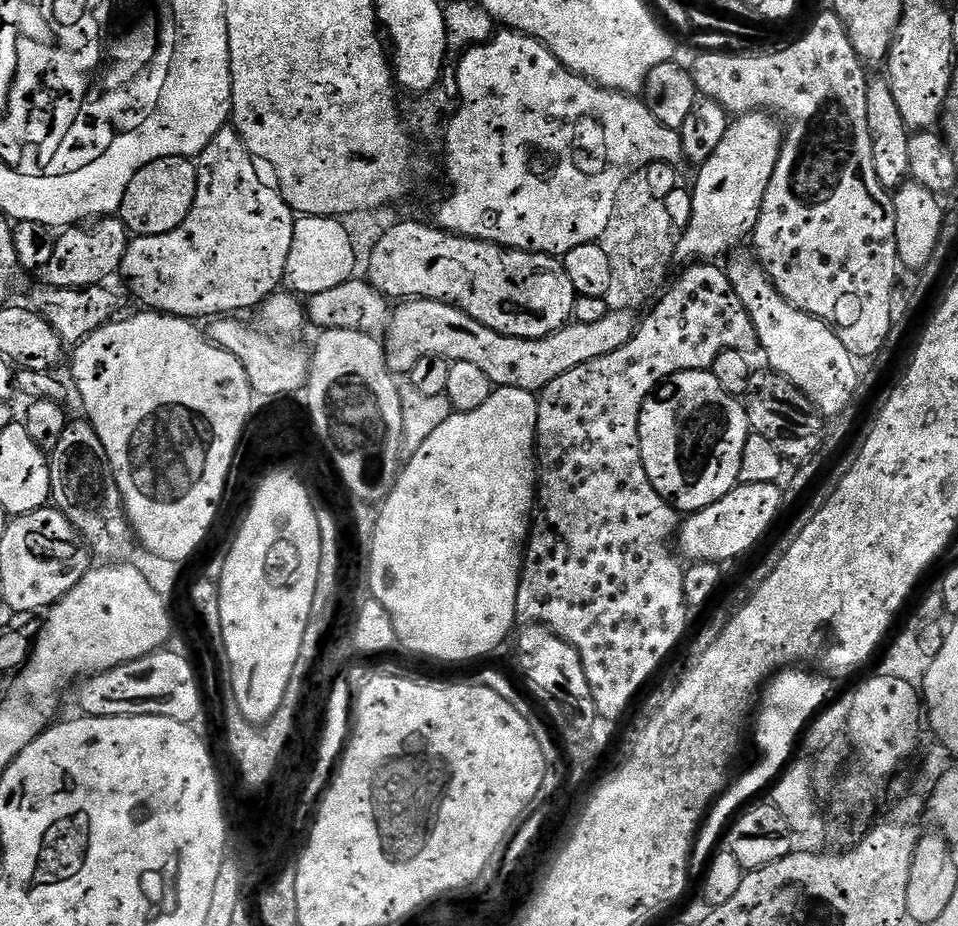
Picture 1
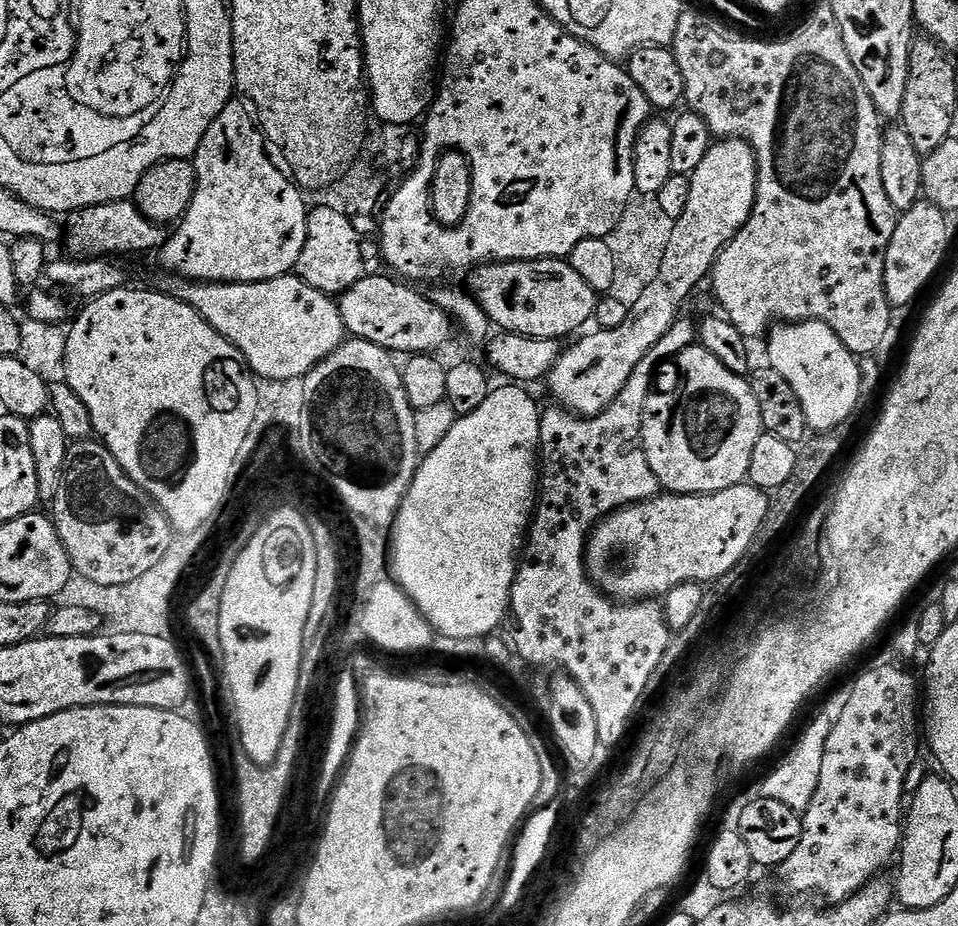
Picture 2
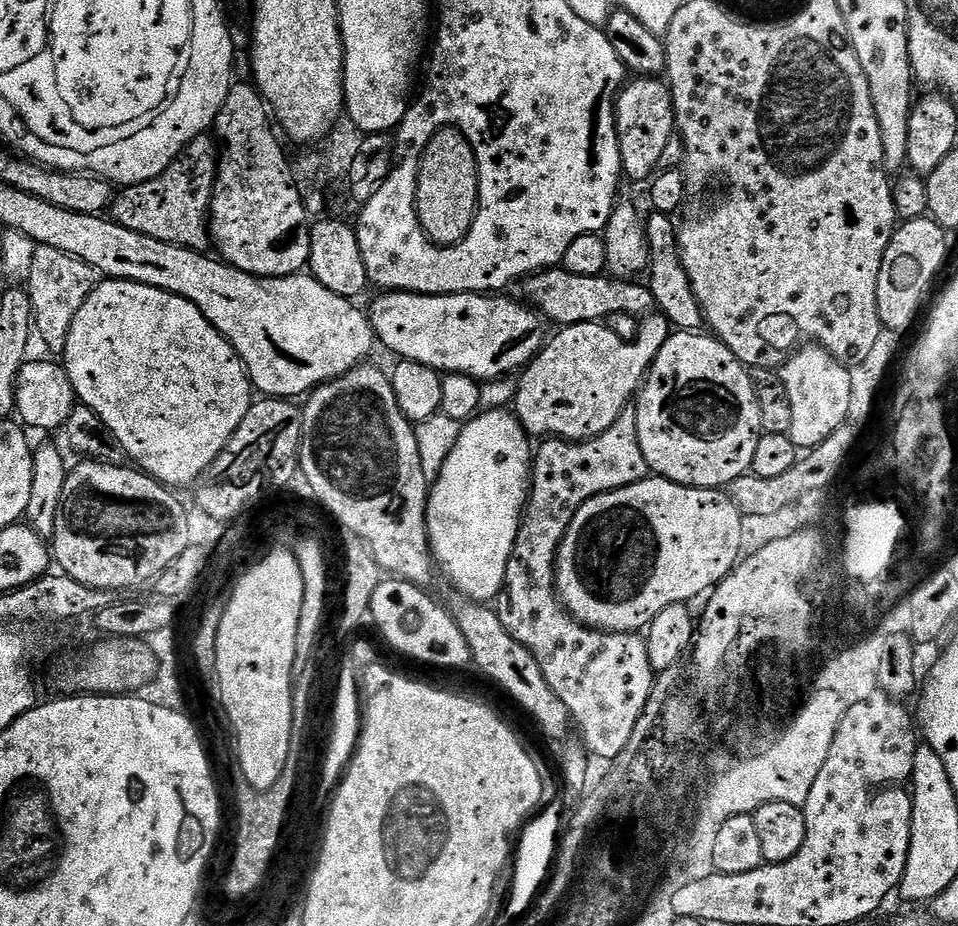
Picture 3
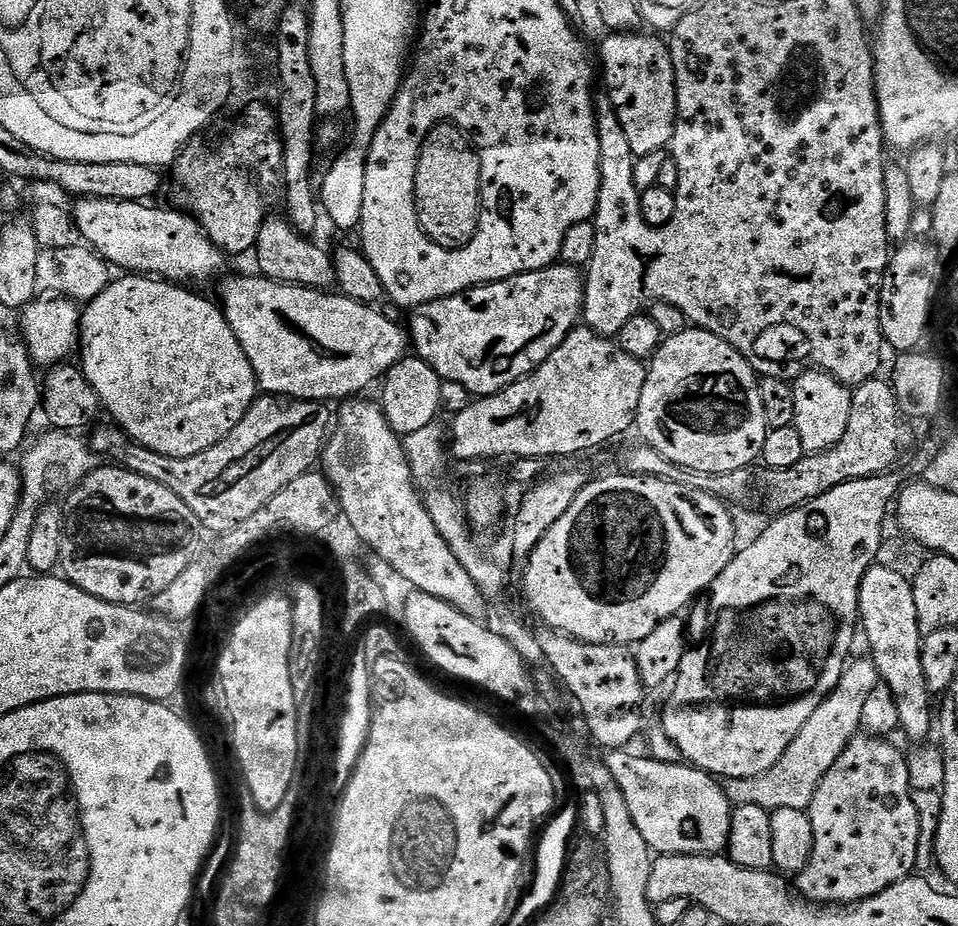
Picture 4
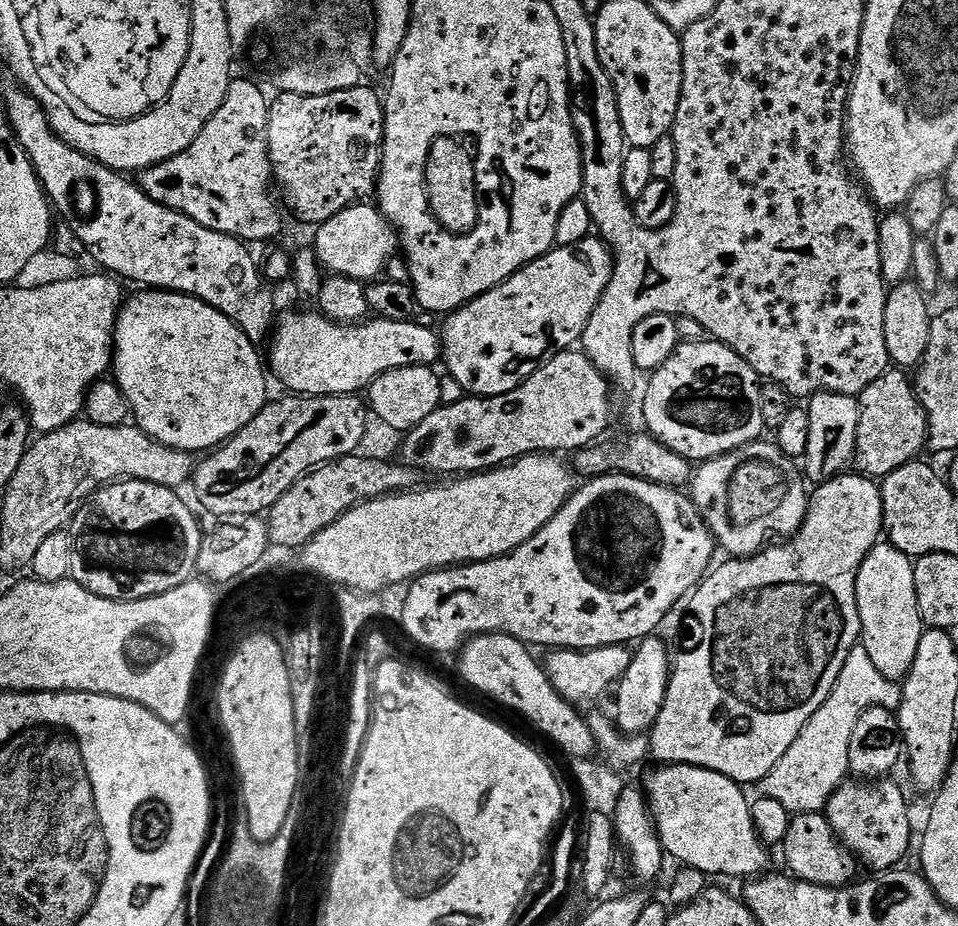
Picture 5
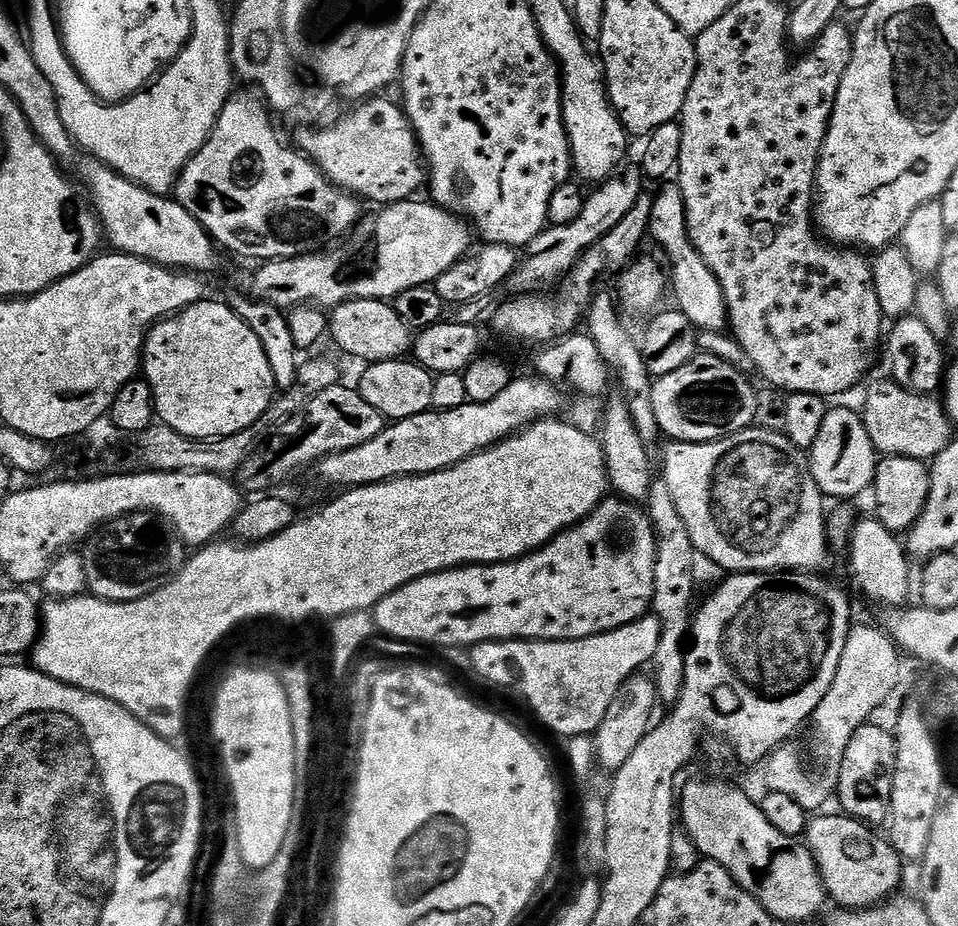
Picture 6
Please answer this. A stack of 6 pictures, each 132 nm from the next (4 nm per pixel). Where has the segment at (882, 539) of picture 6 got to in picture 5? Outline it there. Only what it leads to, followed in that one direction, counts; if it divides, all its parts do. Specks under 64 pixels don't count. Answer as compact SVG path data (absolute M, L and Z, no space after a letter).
M881 542L866 554L862 566L858 570L856 583L858 598L858 618L860 619L860 639L866 654L874 661L874 666L886 674L886 678L902 682L914 666L914 658L918 655L918 642L922 642L922 634L926 631L924 620L918 610L918 590L914 590L914 560L893 544Z

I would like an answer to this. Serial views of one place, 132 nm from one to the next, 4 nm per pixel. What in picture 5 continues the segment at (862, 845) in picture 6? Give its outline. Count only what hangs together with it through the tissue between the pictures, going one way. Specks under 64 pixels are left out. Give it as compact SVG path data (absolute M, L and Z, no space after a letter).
M824 812L795 814L790 822L790 830L786 830L786 838L782 845L784 860L788 863L787 871L797 880L805 880L827 888L842 888L857 879L857 857L844 847L844 843L836 837Z

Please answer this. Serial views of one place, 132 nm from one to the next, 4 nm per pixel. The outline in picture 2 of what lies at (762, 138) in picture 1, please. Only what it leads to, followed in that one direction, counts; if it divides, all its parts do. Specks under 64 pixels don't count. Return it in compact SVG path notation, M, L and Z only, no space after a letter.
M727 137L715 141L707 150L704 160L700 163L700 166L689 175L690 184L690 195L689 201L686 202L685 213L682 214L682 218L674 221L673 232L668 243L668 248L666 248L666 253L664 253L664 259L662 259L661 265L658 266L657 277L654 278L654 282L651 282L650 286L647 287L642 293L642 298L638 299L633 306L628 309L628 317L626 322L622 322L622 326L617 328L601 328L599 330L592 330L589 336L581 335L580 341L577 344L572 344L563 349L558 358L558 362L552 371L548 373L546 377L546 385L552 391L552 396L559 407L576 413L577 416L583 418L585 416L597 416L602 414L610 406L610 402L614 402L614 398L618 398L618 394L622 394L622 386L626 386L626 382L630 382L630 374L634 374L634 366L638 366L638 362L642 362L642 358L646 358L646 354L650 354L650 350L654 346L658 346L658 342L662 342L662 338L666 338L666 330L670 330L670 326L674 326L674 322L681 319L682 313L680 312L684 308L684 303L692 296L692 291L699 286L700 283L707 281L709 279L712 267L716 265L716 260L720 256L720 252L724 249L729 242L740 232L742 226L746 224L749 220L750 214L753 212L754 202L756 201L757 194L757 160L756 155L753 154L752 147L746 143L740 137Z

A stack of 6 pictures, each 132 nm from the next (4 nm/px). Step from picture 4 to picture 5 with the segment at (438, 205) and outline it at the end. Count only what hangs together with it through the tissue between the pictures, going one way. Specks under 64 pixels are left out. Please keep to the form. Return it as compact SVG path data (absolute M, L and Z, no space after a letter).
M440 136L436 139L432 143L425 172L425 189L430 211L441 228L453 235L464 235L472 231L479 216L475 157L460 142L451 136Z

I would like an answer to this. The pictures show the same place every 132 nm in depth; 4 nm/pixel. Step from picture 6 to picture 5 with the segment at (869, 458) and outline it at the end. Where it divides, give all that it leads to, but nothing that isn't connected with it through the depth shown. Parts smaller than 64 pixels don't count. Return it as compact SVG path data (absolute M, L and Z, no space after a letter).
M818 392L807 401L806 407L810 418L810 442L802 458L802 471L813 485L819 486L841 475L853 463L859 428L859 399L837 392Z

